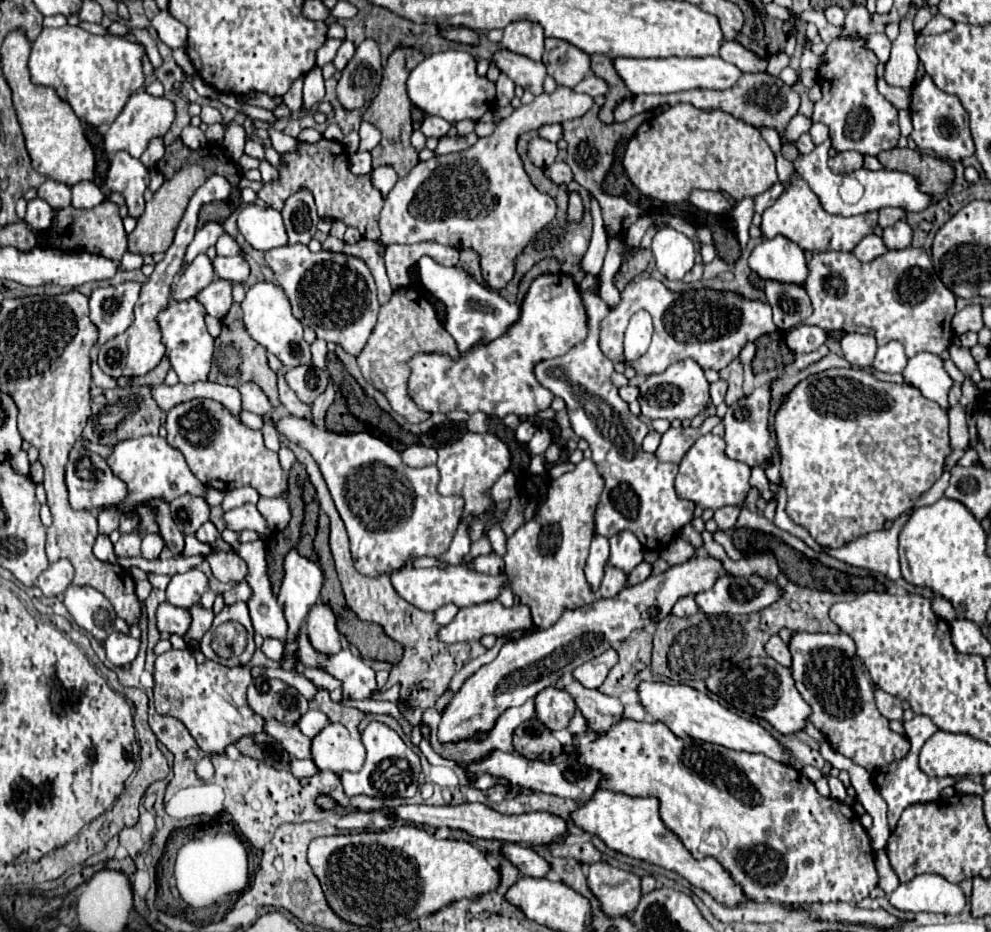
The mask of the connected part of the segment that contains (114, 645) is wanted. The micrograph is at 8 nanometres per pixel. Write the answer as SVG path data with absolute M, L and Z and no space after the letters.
M117 630L107 636L103 646L107 650L107 660L113 666L131 664L139 652L139 640L135 640L133 636L127 636L123 632L117 632Z

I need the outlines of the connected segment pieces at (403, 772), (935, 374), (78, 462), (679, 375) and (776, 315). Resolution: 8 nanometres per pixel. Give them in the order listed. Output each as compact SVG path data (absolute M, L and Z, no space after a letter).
M369 722L367 728L361 732L363 746L367 750L367 760L363 764L363 770L359 772L341 772L341 784L347 796L365 794L373 798L411 798L415 796L419 788L419 756L401 740L401 736L391 730L387 724L381 722Z
M921 352L913 358L909 358L905 370L903 370L905 380L919 388L923 396L929 400L935 400L941 404L941 408L947 408L947 392L953 386L953 380L943 368L943 358L931 352Z
M77 442L69 452L65 484L69 490L69 504L73 510L95 510L95 508L119 504L119 500L123 500L123 496L127 494L127 486L113 476L107 462L99 454L93 454L87 448L83 448L81 442Z
M679 360L671 364L665 372L661 374L651 374L641 386L639 394L639 404L641 404L641 414L645 418L665 418L665 420L693 420L707 404L709 404L709 382L703 374L703 368L691 360Z
M765 282L765 296L773 308L773 322L779 330L785 330L811 316L811 302L805 288L791 288L791 284Z

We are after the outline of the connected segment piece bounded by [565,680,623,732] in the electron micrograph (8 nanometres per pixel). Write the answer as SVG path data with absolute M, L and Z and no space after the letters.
M573 680L565 690L571 692L571 696L575 698L579 710L589 720L589 728L591 730L605 732L611 724L621 720L623 704L621 704L619 698L605 696L599 690L585 688L577 680Z

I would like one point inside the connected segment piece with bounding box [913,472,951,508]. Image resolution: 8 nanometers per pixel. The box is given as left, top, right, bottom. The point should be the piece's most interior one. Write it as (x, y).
(937, 490)

